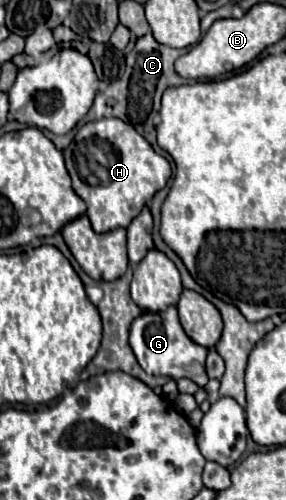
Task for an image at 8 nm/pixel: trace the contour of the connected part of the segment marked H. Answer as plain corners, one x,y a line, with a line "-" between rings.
102,118
84,124
76,136
74,142
64,150
64,160
68,174
72,176
72,188
74,192
86,202
88,206
88,218
92,222
94,232
108,232
114,228
126,228
136,214
140,214
142,206
148,198
152,198
160,188
166,186
172,170
164,156
156,154
154,148
148,144
144,136
140,136
132,124
120,120
120,118

